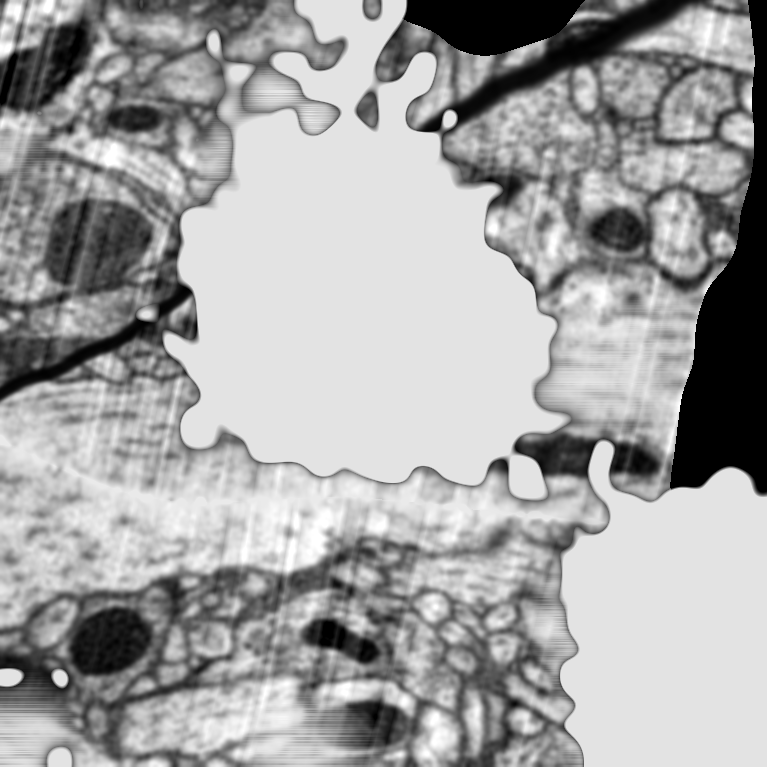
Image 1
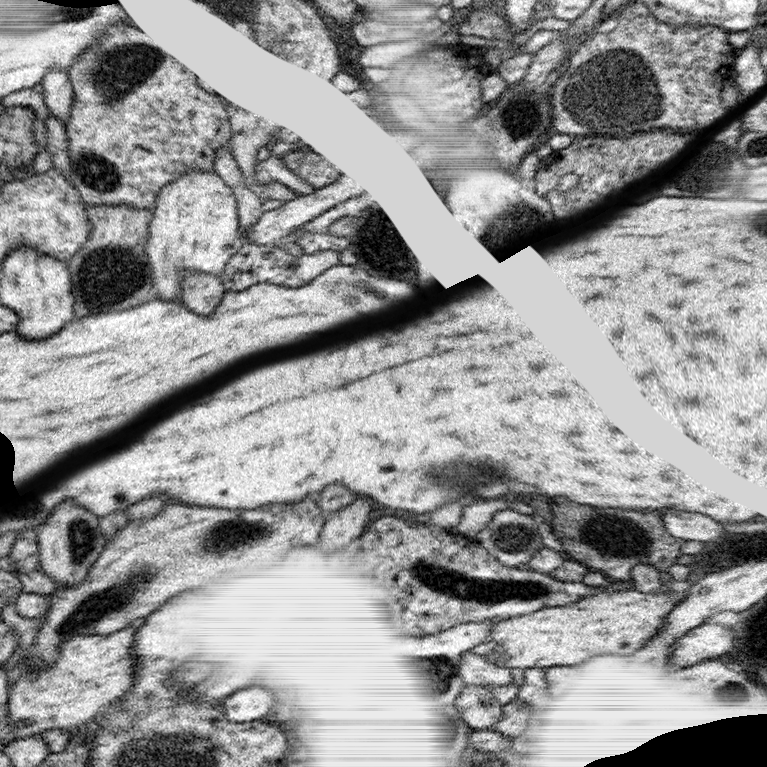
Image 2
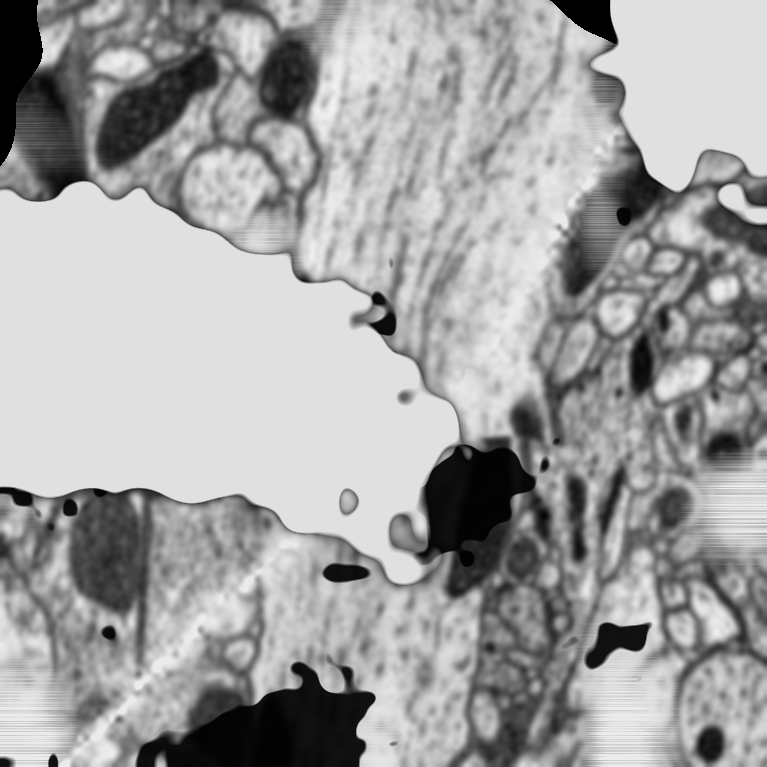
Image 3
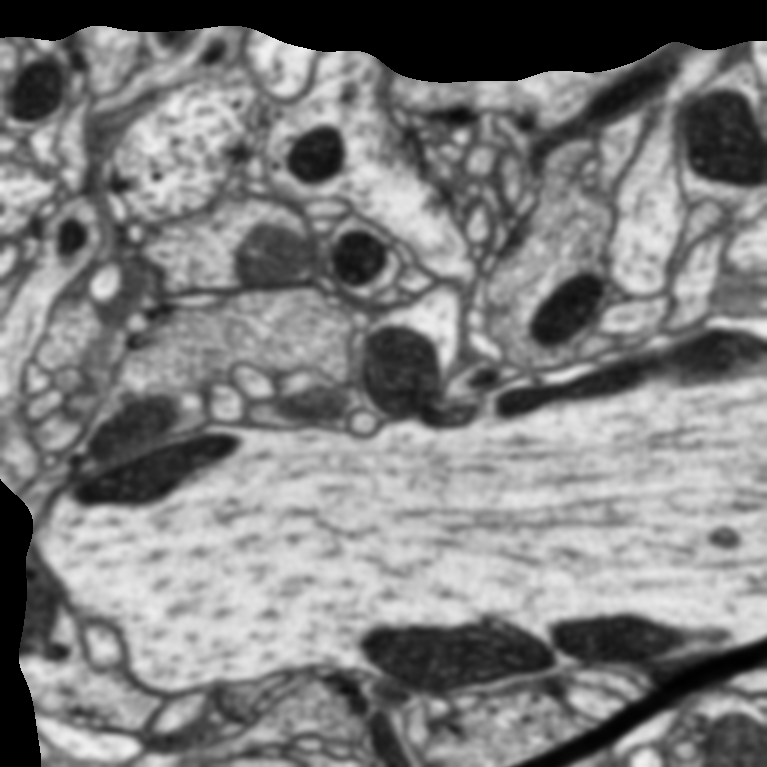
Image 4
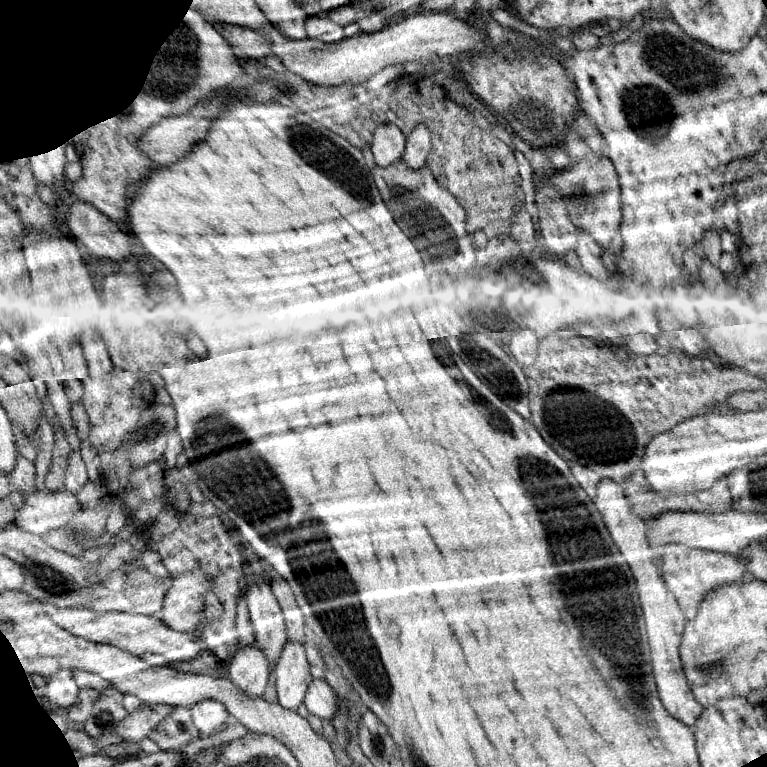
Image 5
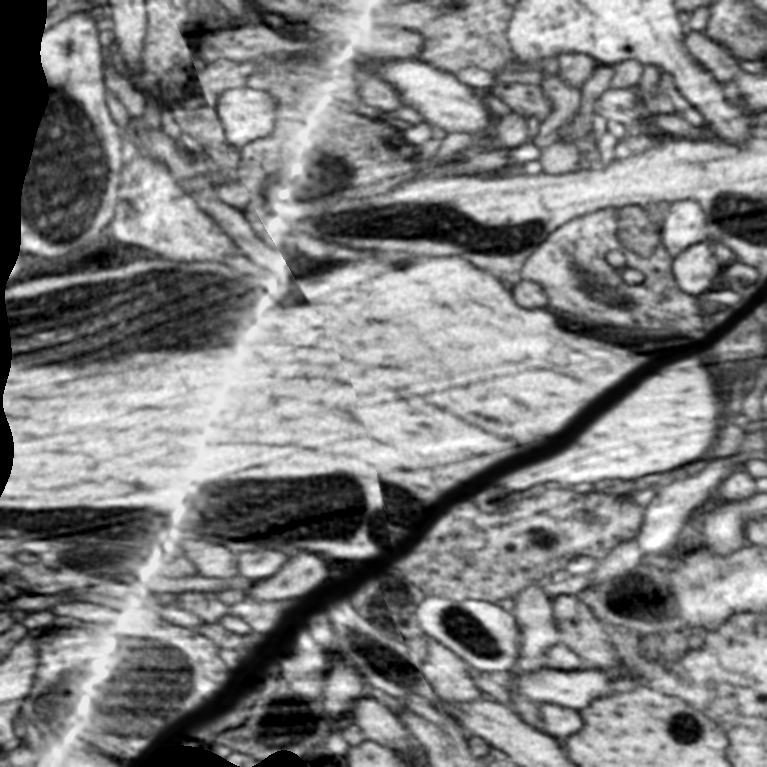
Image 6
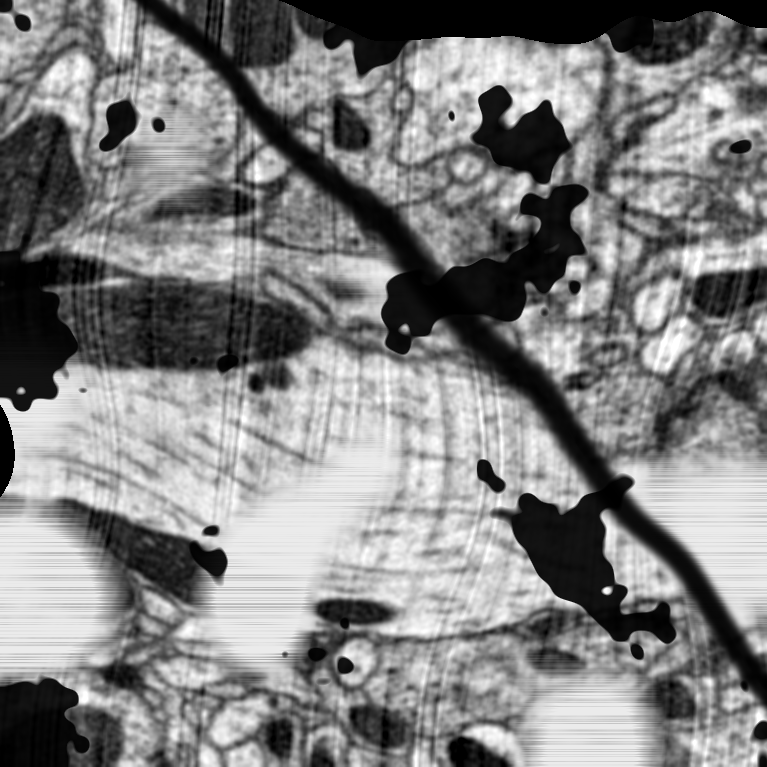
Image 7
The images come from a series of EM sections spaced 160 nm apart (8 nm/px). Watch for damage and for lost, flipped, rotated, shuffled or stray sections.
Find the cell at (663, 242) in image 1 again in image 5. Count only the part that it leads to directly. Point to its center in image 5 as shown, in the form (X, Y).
(741, 638)

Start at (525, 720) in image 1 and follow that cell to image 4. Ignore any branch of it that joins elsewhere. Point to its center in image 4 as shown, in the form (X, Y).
(646, 766)

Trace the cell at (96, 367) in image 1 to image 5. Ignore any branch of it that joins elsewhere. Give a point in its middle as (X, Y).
(418, 142)

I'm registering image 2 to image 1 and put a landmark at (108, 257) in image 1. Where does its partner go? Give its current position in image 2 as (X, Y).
(607, 110)

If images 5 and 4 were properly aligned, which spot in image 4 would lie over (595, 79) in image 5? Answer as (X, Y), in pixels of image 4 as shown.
(271, 188)

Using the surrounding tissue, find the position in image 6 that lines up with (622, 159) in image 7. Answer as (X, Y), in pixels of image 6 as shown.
(677, 67)

